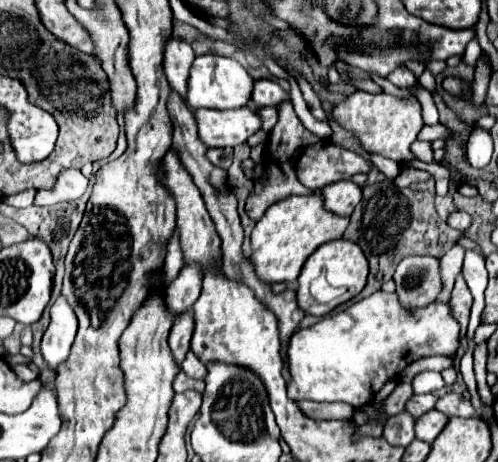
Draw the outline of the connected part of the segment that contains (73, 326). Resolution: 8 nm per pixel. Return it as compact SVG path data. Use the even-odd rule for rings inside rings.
M58 296L58 300L52 304L50 316L52 322L42 338L42 356L50 368L56 368L70 354L70 346L78 330L78 318L64 296Z

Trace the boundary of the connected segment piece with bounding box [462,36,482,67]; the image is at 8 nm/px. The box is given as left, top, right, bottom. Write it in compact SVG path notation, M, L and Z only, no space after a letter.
M474 36L468 44L466 44L466 50L464 50L464 62L466 64L472 64L472 67L475 67L476 60L478 60L478 56L482 54L482 48L480 48L480 44L478 44L478 38Z

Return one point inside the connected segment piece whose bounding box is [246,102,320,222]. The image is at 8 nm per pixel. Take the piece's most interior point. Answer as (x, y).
(288, 139)

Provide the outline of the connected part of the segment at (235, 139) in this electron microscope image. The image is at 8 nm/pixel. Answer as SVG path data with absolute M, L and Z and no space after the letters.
M254 108L240 110L194 110L198 134L210 148L226 148L244 144L262 126L260 114Z

